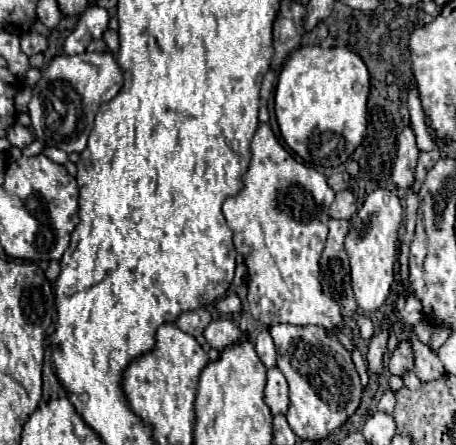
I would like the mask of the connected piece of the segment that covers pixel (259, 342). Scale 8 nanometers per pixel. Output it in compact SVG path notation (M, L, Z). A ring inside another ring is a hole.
M262 331L256 337L256 353L266 369L276 365L276 349L274 349L274 343L272 343L272 337L268 335L268 331Z

